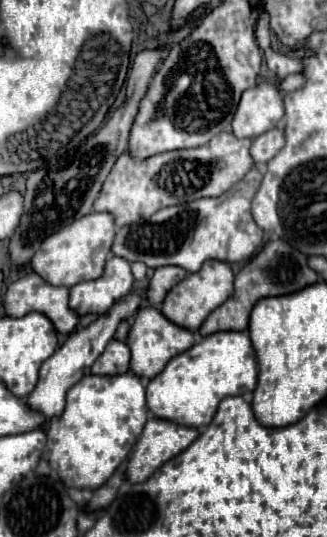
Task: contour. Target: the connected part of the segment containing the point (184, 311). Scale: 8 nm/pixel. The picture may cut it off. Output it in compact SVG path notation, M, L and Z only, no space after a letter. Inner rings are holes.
M214 259L206 261L198 273L188 275L186 279L182 279L182 283L174 285L168 291L168 295L160 305L160 313L178 327L184 327L188 331L198 331L204 319L232 295L232 281L234 281L234 275L228 263L214 261Z

